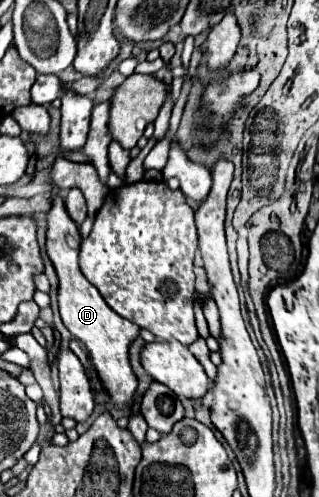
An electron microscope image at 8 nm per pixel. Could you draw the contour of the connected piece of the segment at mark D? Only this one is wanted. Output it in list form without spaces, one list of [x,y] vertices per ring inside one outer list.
[[[52,190],[50,200],[52,200],[52,206],[48,210],[46,254],[52,260],[58,276],[58,304],[60,304],[62,322],[72,332],[72,336],[78,338],[88,348],[94,368],[98,370],[98,376],[104,382],[104,388],[110,392],[110,402],[116,404],[118,408],[124,408],[138,386],[138,380],[128,362],[128,346],[138,336],[140,328],[130,320],[124,320],[122,316],[118,316],[104,302],[102,294],[86,280],[86,276],[82,276],[82,270],[78,266],[78,252],[80,252],[78,224],[70,220],[70,214],[66,212],[64,200],[58,190]]]

